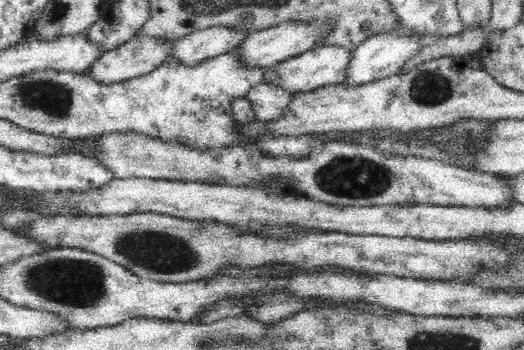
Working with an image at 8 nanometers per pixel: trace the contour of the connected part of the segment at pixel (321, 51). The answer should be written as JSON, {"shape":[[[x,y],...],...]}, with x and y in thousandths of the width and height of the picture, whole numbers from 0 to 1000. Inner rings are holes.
{"shape":[[[643,129],[607,131],[580,154],[555,163],[552,171],[534,177],[523,197],[508,197],[504,229],[531,234],[544,257],[555,266],[594,263],[601,251],[626,240],[658,240],[664,226],[664,194],[668,191],[677,146]]]}

